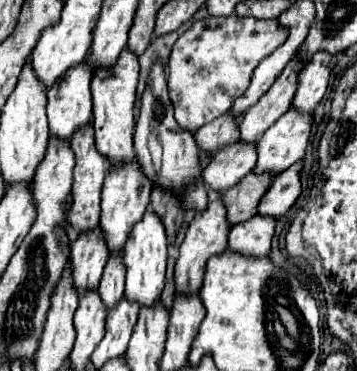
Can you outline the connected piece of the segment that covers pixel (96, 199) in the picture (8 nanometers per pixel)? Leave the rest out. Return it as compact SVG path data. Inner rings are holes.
M86 126L84 130L78 130L74 134L74 138L70 140L70 146L74 150L76 156L76 166L74 166L74 184L72 184L72 206L68 212L68 222L70 226L82 234L82 232L90 232L98 226L98 218L100 218L100 192L102 192L102 184L104 178L108 174L108 164L106 160L98 154L96 146L94 146L94 128Z

